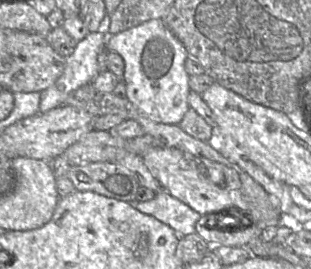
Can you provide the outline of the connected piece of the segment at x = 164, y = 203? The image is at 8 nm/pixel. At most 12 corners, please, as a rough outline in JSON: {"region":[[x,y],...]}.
{"region":[[164,190],[129,203],[171,227],[180,237],[196,233],[201,214]]}

